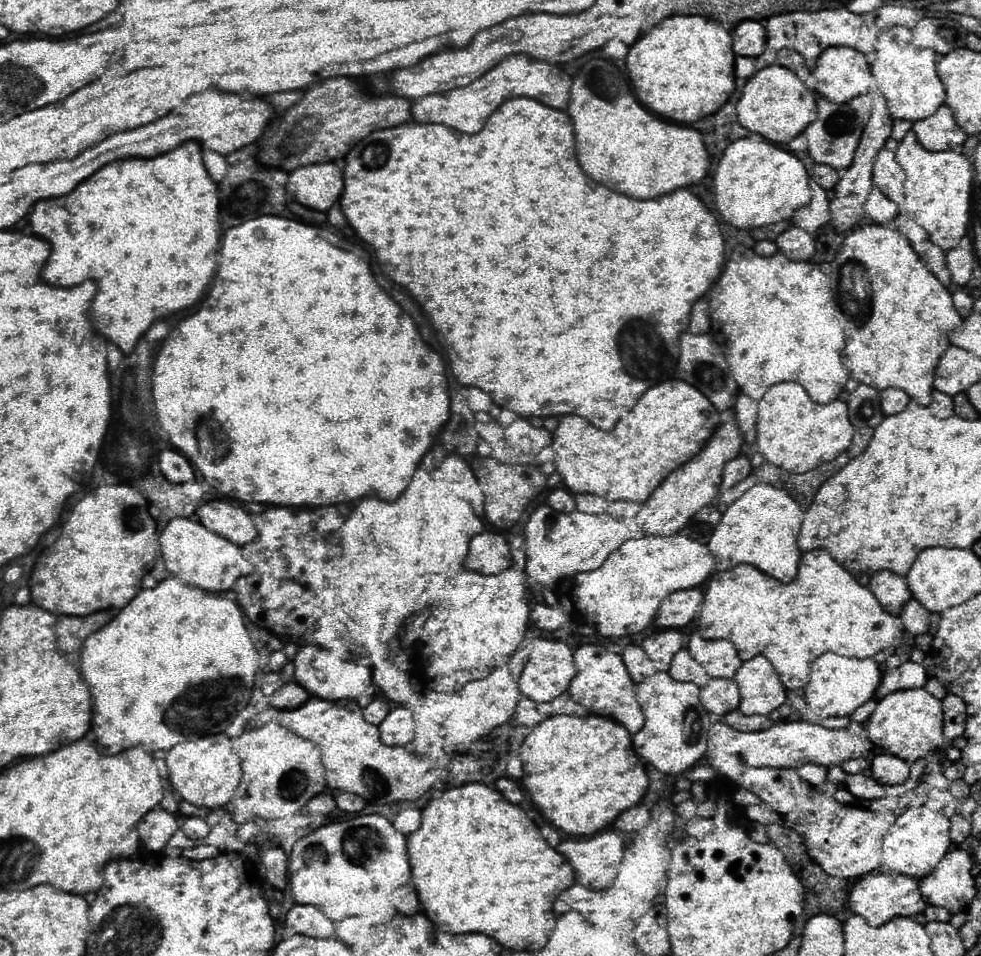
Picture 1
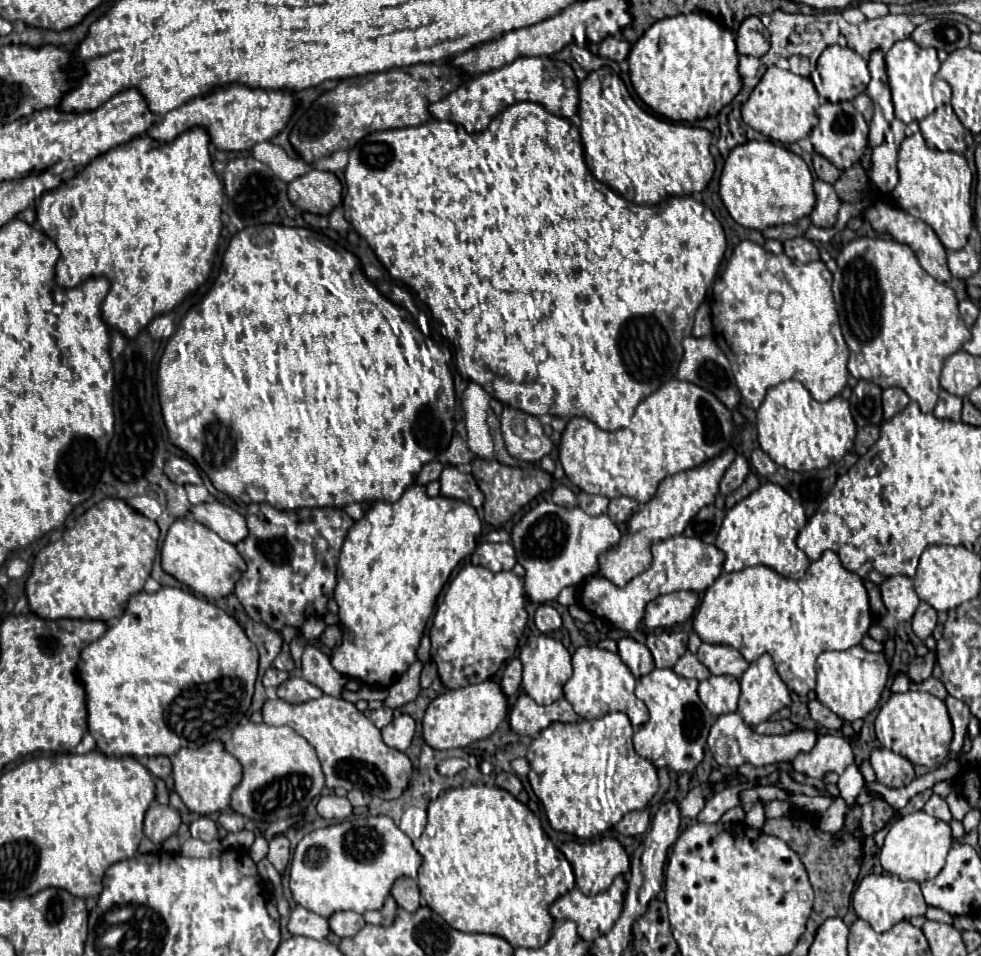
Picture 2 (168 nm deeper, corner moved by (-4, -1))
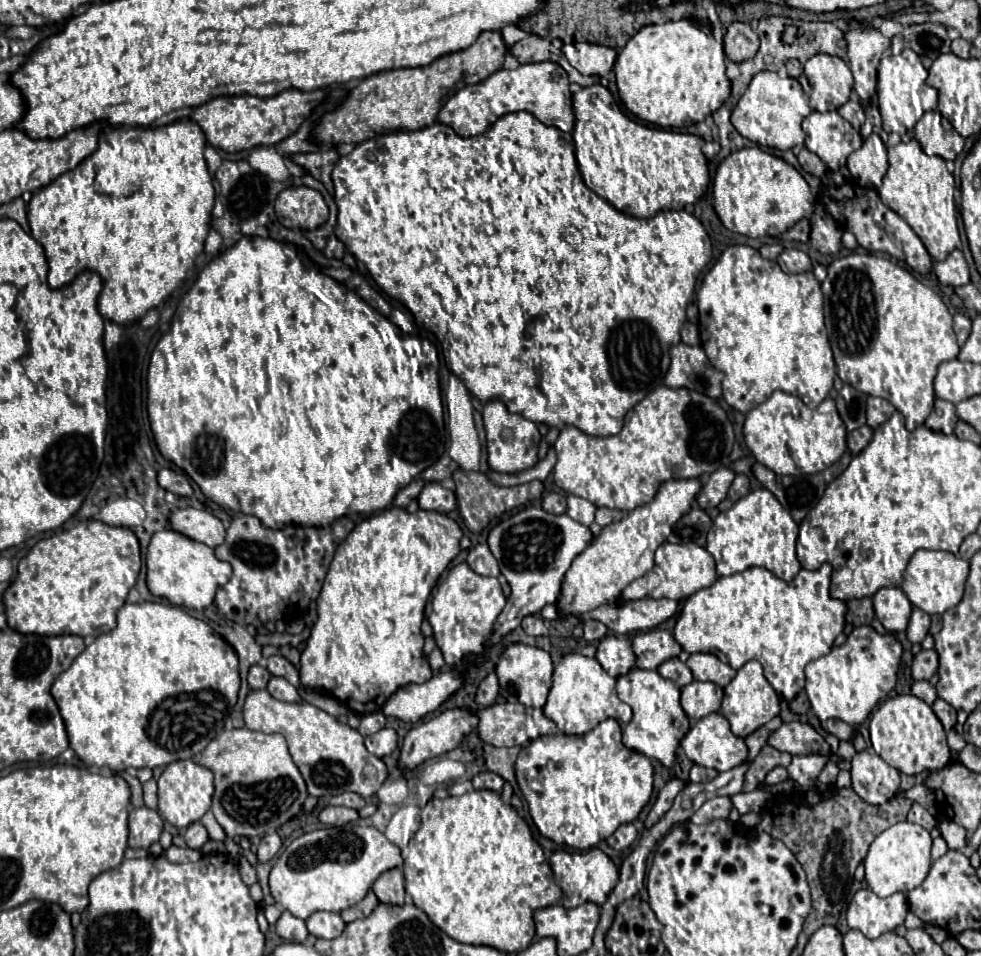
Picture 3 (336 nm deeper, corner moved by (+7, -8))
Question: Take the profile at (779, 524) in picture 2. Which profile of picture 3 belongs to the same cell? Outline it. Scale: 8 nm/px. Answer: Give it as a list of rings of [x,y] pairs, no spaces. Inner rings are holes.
[[[756,489],[714,519],[708,531],[706,551],[714,557],[720,577],[734,575],[750,567],[764,567],[778,579],[792,581],[802,569],[800,561],[796,559],[796,537],[798,525],[790,513],[784,511],[784,507],[768,489]]]

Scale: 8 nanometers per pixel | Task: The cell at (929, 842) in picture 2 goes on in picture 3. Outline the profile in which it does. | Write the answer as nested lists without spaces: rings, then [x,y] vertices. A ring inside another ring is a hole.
[[[902,821],[902,823],[896,823],[892,827],[888,827],[884,833],[880,833],[872,841],[870,851],[864,859],[868,887],[878,897],[888,897],[896,891],[902,891],[902,893],[912,891],[914,887],[918,887],[926,879],[926,875],[930,871],[930,865],[932,865],[930,847],[932,847],[930,833],[916,823]]]

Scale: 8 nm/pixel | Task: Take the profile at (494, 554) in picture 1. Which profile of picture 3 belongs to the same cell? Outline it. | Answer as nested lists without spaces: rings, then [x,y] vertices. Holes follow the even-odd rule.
[[[476,545],[468,551],[466,563],[470,565],[472,571],[476,571],[478,575],[490,575],[490,577],[498,577],[500,569],[498,569],[498,561],[494,559],[494,555],[490,553],[488,545]]]

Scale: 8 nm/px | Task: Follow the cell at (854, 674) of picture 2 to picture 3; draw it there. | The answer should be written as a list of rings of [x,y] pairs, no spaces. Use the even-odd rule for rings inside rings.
[[[856,627],[844,645],[806,665],[806,693],[820,721],[840,719],[848,725],[860,725],[874,705],[896,685],[902,645],[892,633],[880,635],[872,627]]]

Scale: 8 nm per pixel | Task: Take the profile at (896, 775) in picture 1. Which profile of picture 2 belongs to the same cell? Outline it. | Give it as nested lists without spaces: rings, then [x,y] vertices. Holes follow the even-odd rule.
[[[885,748],[873,750],[869,762],[875,770],[877,782],[881,782],[883,786],[901,788],[901,786],[907,786],[915,778],[913,764],[907,758],[895,754],[891,750],[885,750]]]

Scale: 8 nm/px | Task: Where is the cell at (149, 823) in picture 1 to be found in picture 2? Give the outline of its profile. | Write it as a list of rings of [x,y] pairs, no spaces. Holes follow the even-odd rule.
[[[151,804],[147,814],[145,814],[145,828],[143,830],[145,830],[145,836],[151,842],[161,844],[161,842],[165,842],[169,836],[173,836],[177,832],[177,828],[181,823],[180,815],[171,806]]]

